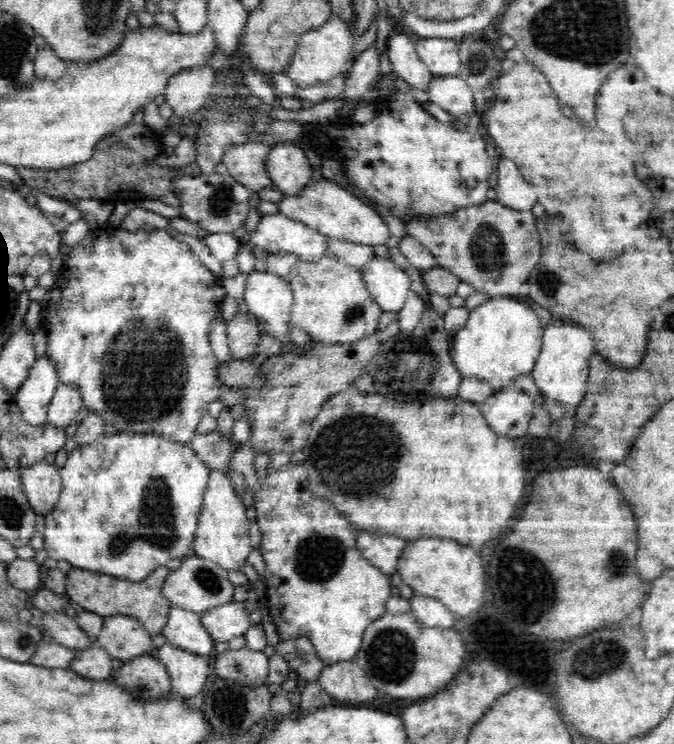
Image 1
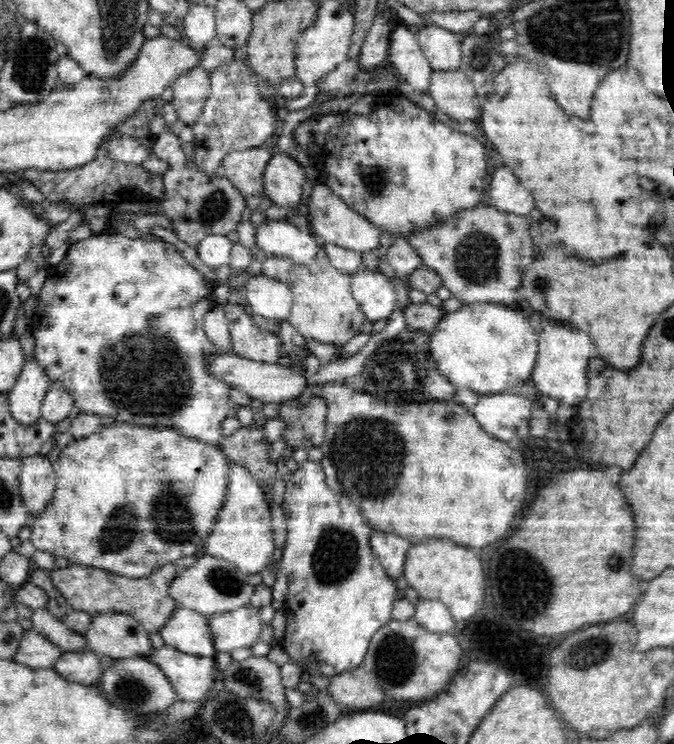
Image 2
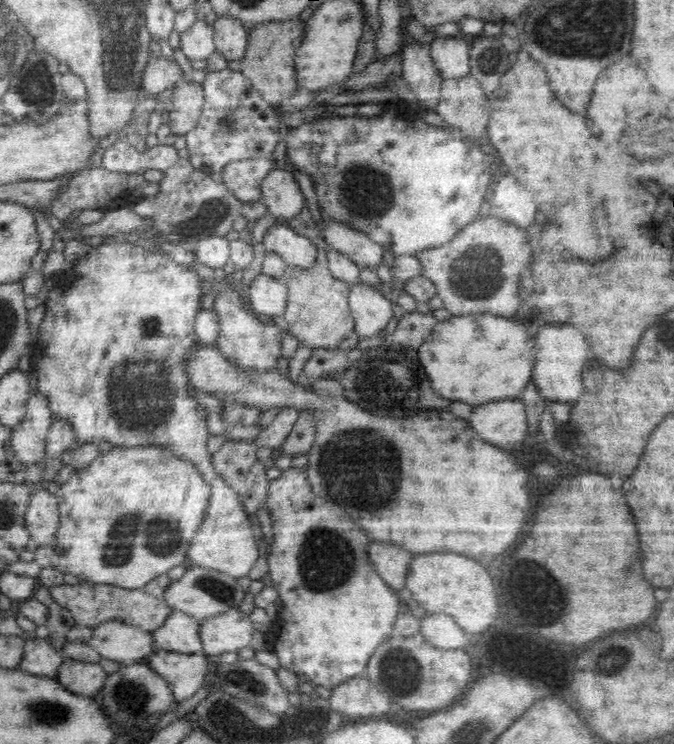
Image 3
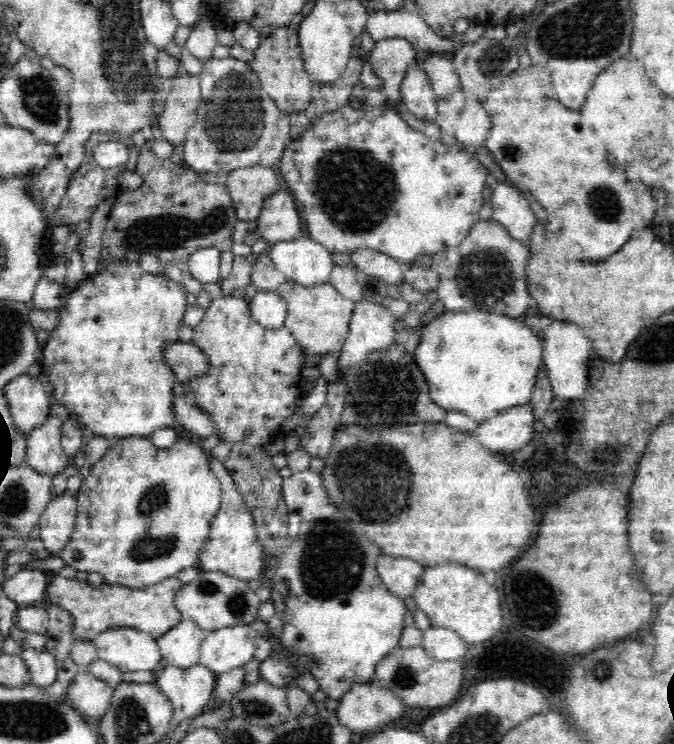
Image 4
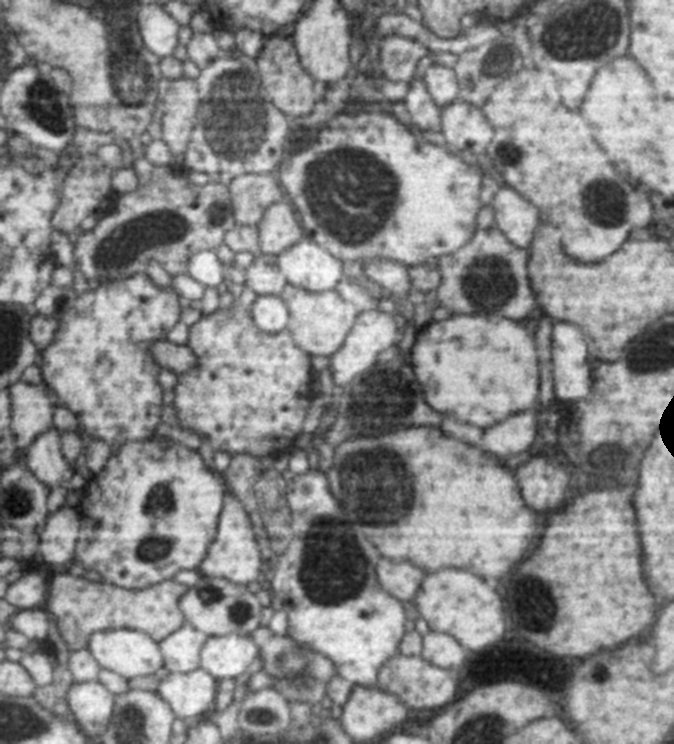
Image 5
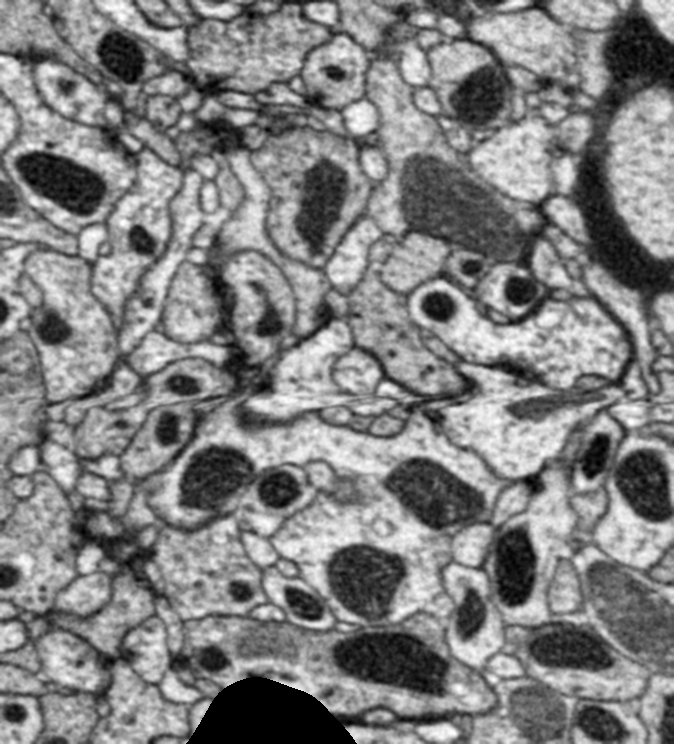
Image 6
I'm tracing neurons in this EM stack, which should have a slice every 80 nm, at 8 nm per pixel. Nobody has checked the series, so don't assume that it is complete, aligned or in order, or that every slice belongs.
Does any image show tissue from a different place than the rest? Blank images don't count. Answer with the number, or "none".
6

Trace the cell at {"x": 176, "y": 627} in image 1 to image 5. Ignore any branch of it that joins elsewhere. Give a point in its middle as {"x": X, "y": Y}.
{"x": 182, "y": 652}

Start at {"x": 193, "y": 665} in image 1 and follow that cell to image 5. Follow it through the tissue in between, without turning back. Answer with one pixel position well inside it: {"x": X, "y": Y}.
{"x": 189, "y": 695}

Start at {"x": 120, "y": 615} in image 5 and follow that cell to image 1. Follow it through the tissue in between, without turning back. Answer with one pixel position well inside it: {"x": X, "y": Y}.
{"x": 100, "y": 593}

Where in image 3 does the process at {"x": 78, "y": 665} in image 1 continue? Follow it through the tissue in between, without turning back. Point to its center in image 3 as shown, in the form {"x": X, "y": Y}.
{"x": 86, "y": 678}

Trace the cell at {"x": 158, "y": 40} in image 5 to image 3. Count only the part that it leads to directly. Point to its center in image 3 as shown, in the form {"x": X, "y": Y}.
{"x": 161, "y": 18}

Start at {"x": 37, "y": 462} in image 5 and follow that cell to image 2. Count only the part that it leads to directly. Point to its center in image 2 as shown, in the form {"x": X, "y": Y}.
{"x": 25, "y": 398}

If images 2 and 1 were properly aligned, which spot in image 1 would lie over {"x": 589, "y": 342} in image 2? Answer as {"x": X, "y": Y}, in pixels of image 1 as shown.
{"x": 590, "y": 337}

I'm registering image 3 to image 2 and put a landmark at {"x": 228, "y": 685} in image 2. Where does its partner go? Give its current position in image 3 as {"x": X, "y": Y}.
{"x": 220, "y": 678}

